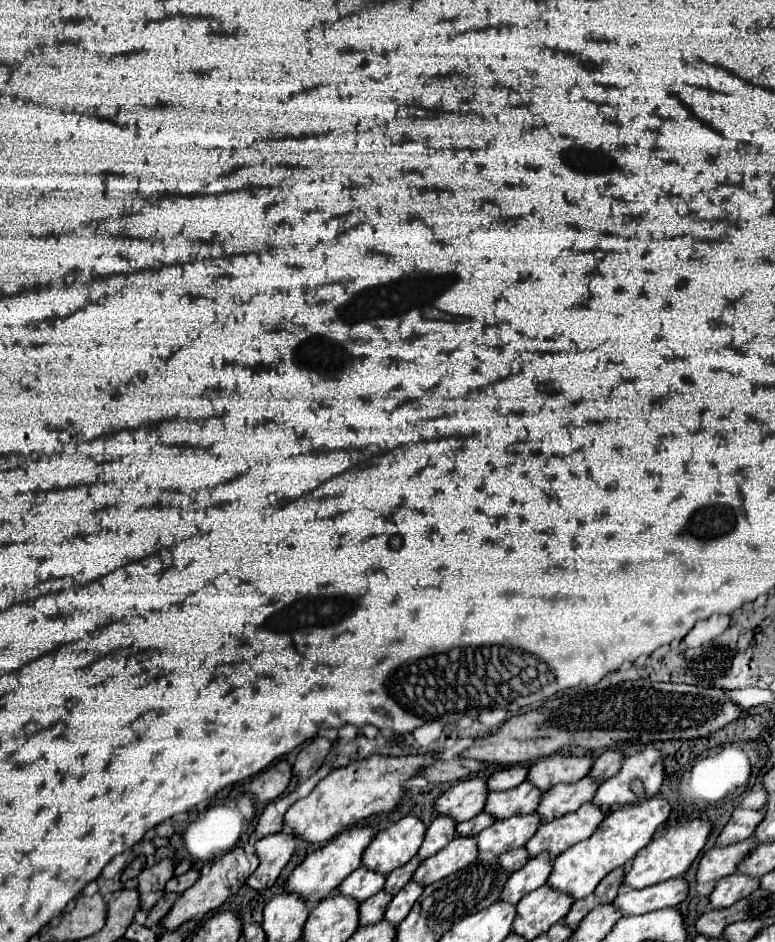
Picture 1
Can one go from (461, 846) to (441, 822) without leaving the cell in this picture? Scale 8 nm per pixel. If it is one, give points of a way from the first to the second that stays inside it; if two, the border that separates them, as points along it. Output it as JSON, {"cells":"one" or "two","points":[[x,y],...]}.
{"cells":"two","points":[[421,861],[436,855],[438,851],[441,851],[457,836]]}

